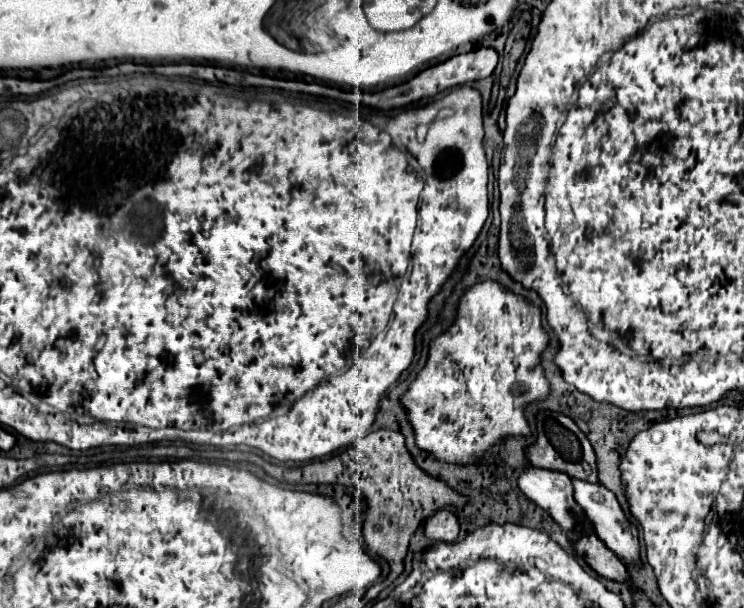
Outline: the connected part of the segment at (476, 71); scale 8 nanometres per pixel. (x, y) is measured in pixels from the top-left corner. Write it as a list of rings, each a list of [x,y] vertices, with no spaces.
[[[480,48],[480,50],[468,52],[468,54],[458,54],[458,56],[448,58],[442,64],[436,64],[436,66],[430,66],[430,68],[422,70],[412,80],[408,80],[400,86],[392,86],[392,88],[386,88],[382,92],[374,92],[374,94],[362,92],[362,104],[368,104],[368,106],[378,108],[378,110],[406,106],[406,104],[416,102],[420,98],[436,96],[438,92],[442,92],[446,88],[452,88],[452,86],[458,86],[458,84],[464,84],[464,82],[474,82],[474,80],[480,80],[480,78],[488,78],[494,72],[496,64],[498,64],[498,52],[494,48]]]

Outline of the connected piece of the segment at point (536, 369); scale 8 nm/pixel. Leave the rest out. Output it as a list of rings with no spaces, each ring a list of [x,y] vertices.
[[[498,282],[472,286],[460,300],[456,322],[446,334],[432,342],[426,366],[400,400],[408,410],[410,424],[416,432],[416,444],[438,460],[470,464],[504,436],[528,436],[530,430],[522,408],[532,400],[546,398],[548,394],[548,382],[540,370],[540,354],[546,344],[548,334],[542,330],[540,310],[536,306],[504,290]]]

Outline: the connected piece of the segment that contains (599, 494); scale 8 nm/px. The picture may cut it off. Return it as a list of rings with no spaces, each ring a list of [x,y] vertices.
[[[572,480],[572,484],[574,484],[574,500],[586,512],[596,534],[606,542],[606,546],[612,552],[616,552],[620,558],[624,558],[628,562],[628,566],[636,566],[638,564],[638,532],[626,520],[616,496],[606,486],[600,486],[600,484],[590,484],[584,480]]]

